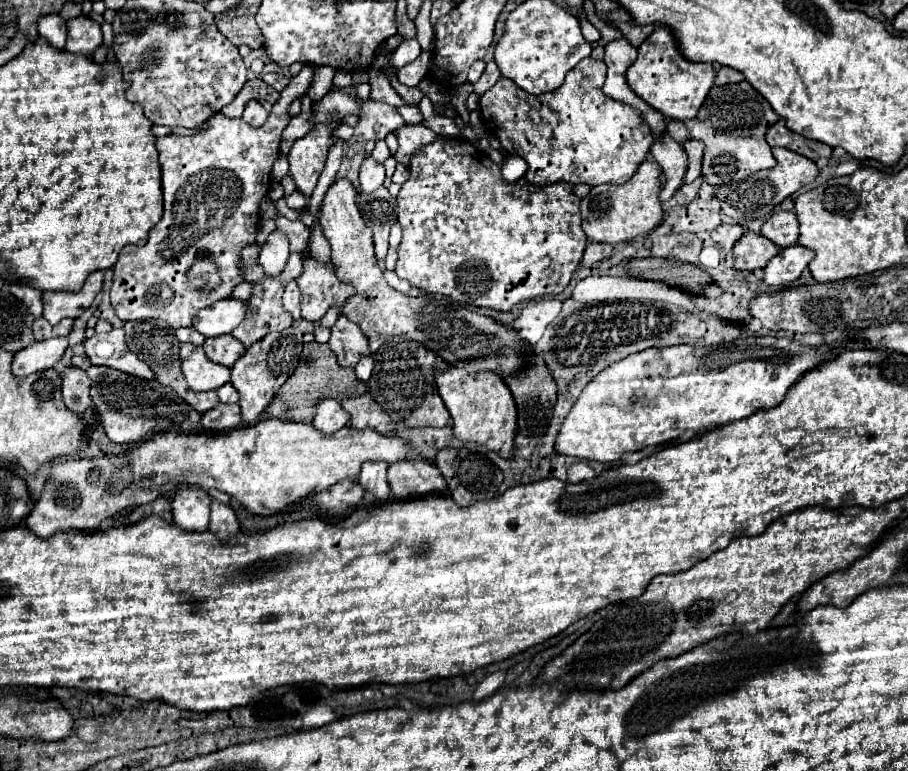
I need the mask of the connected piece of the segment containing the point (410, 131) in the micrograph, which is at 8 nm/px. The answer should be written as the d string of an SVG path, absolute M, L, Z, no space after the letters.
M422 124L402 126L396 130L396 136L398 136L398 150L392 156L396 158L396 162L406 164L406 166L410 164L410 160L416 152L420 152L426 144L434 142L434 138L436 138L436 134Z

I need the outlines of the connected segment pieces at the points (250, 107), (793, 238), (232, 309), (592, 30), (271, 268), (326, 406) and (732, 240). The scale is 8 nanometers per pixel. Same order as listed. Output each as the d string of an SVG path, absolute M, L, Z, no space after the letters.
M248 102L242 118L244 118L244 122L248 122L250 126L256 128L256 126L262 126L266 122L268 112L264 110L264 106L260 102Z
M776 212L772 214L764 226L762 236L772 240L780 248L794 246L798 242L798 220L794 212Z
M226 298L200 310L200 314L196 314L194 328L206 338L230 334L240 322L244 322L246 314L248 314L248 302Z
M587 18L580 20L580 26L583 36L588 40L588 42L596 42L600 40L599 31L590 23Z
M280 230L272 232L268 236L268 240L262 244L260 258L258 258L258 262L264 268L266 276L272 276L272 278L280 276L282 270L284 270L284 266L286 266L288 254L290 252L288 252L288 240L286 240L286 236Z
M322 400L316 408L316 416L314 416L314 426L322 432L322 434L332 434L340 428L344 428L350 422L348 412L342 410L338 400Z
M720 224L714 232L712 232L712 240L722 246L726 252L730 252L734 248L734 244L740 240L740 236L744 234L744 228L740 224Z

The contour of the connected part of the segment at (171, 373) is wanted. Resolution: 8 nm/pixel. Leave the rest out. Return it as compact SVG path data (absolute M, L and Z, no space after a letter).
M126 322L124 324L124 332L126 332L126 342L128 348L138 354L140 360L148 362L148 366L152 366L152 370L158 374L158 380L166 386L170 386L172 390L176 390L180 394L180 398L184 398L184 402L188 402L190 406L194 406L198 412L208 412L212 410L212 406L218 404L218 394L214 390L208 392L194 392L186 386L182 370L180 370L180 356L178 356L178 346L180 342L176 340L176 336L172 334L172 330L164 324L154 324L154 322Z

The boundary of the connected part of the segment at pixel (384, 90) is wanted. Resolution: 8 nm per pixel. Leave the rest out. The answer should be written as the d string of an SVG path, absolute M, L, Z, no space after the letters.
M374 68L370 72L370 86L372 86L372 94L370 94L372 100L380 100L380 102L386 102L386 104L396 104L396 106L404 106L406 104L396 94L396 90L390 86L390 80L384 74L380 74L378 68Z

